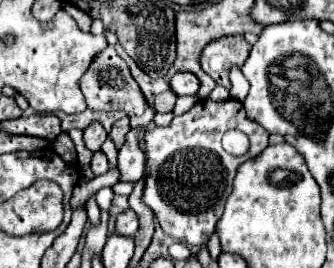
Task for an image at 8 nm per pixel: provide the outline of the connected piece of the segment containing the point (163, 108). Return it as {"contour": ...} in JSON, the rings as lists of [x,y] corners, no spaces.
{"contour":[[[164,91],[156,97],[156,103],[154,103],[154,109],[160,111],[160,113],[168,113],[172,111],[177,100],[177,95],[174,95],[174,91]]]}

